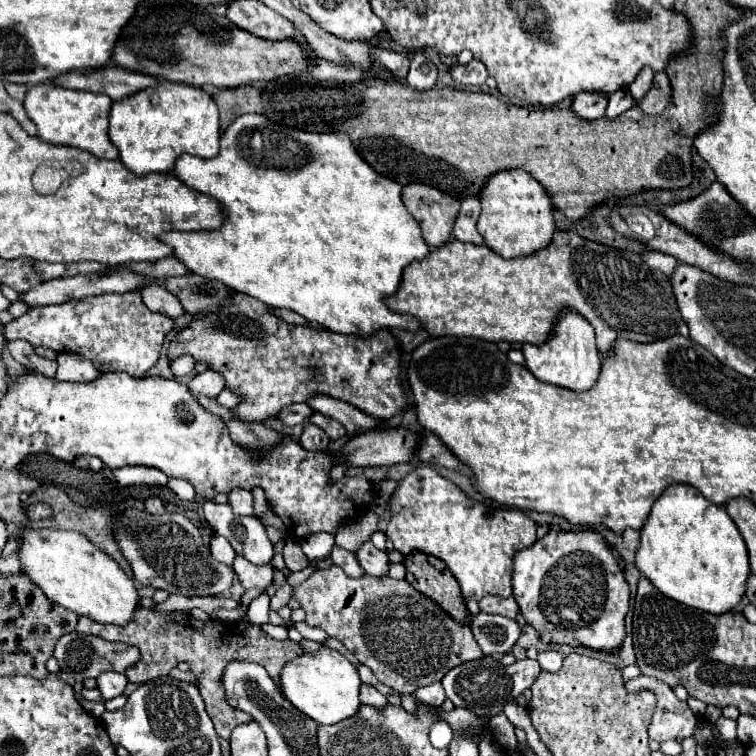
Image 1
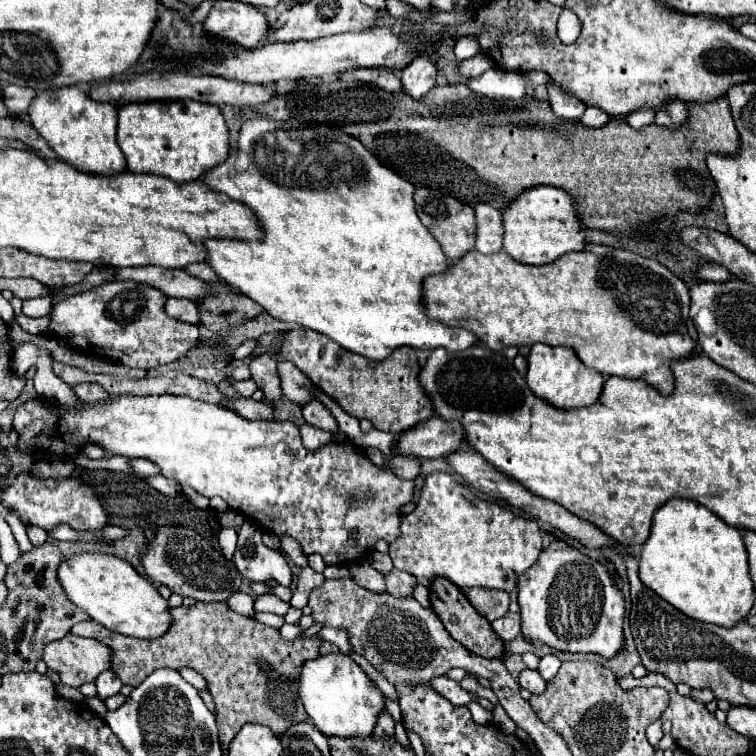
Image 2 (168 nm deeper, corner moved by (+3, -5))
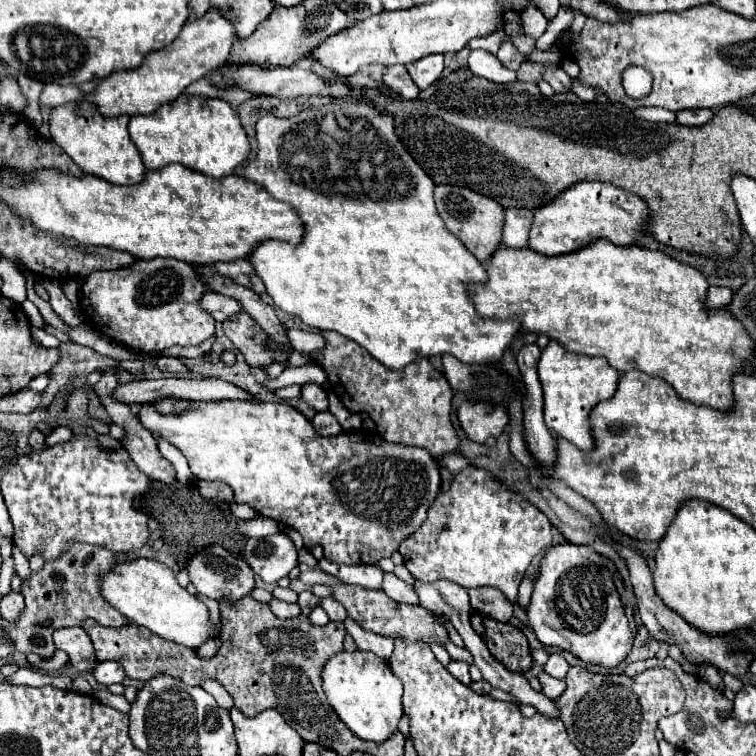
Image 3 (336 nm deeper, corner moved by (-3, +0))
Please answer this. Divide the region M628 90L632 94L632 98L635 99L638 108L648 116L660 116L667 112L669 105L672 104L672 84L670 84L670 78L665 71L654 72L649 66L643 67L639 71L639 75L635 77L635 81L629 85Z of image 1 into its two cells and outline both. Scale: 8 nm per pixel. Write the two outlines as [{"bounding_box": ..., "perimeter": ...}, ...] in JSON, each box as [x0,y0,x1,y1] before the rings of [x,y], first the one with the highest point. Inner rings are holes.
[{"bounding_box":[628,66,655,103],"perimeter":[[[645,66],[639,71],[639,75],[635,77],[635,81],[629,85],[628,90],[632,94],[632,98],[635,99],[636,103],[639,102],[639,99],[648,92],[648,89],[650,89],[654,74],[655,72],[652,68]]]},{"bounding_box":[637,71,672,116],"perimeter":[[[665,71],[655,72],[650,89],[637,102],[638,108],[648,116],[660,116],[672,104],[672,84]]]}]

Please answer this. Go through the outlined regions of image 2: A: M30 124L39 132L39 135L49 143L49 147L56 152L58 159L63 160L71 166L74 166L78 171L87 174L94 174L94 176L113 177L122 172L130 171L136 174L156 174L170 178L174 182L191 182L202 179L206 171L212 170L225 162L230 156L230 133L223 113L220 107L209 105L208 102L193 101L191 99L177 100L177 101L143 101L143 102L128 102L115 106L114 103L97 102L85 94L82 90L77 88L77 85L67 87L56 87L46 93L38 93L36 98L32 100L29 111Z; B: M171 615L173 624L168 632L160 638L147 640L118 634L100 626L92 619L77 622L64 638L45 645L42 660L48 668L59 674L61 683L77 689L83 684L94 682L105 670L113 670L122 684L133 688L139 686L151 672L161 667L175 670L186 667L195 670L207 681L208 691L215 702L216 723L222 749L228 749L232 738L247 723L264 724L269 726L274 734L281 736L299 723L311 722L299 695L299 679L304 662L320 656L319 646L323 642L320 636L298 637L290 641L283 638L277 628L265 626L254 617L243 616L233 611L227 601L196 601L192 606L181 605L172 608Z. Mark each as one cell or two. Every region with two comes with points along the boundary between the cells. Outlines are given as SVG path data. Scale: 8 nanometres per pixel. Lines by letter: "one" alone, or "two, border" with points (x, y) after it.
A: two, border (118, 106), (115, 141), (125, 158), (128, 170)
B: two, border (70, 633), (93, 637), (103, 643), (110, 650), (110, 669)

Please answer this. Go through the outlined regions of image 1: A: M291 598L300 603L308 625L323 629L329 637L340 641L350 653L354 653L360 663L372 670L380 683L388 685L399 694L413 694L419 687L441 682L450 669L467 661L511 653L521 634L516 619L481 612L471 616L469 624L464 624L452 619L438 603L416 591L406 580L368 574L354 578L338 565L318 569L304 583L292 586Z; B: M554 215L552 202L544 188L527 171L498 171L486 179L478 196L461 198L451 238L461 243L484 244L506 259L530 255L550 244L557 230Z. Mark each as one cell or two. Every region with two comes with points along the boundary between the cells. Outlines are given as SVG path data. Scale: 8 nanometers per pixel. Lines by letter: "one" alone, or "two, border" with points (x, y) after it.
A: two, border (469, 624), (471, 634), (483, 655)
B: two, border (477, 196), (480, 213), (476, 221), (476, 230), (482, 237), (483, 243)

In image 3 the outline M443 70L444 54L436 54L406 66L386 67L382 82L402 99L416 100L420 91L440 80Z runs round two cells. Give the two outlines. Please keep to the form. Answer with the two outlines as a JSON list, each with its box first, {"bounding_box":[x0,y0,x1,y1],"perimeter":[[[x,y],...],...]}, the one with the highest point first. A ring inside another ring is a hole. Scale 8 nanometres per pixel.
[{"bounding_box":[406,54,444,91],"perimeter":[[[444,54],[423,57],[422,60],[406,65],[406,69],[414,85],[423,91],[440,80],[441,72],[444,70]]]},{"bounding_box":[382,65,418,100],"perimeter":[[[395,65],[386,67],[382,76],[382,82],[390,88],[391,92],[406,100],[416,100],[418,97],[418,87],[414,85],[406,66]]]}]

